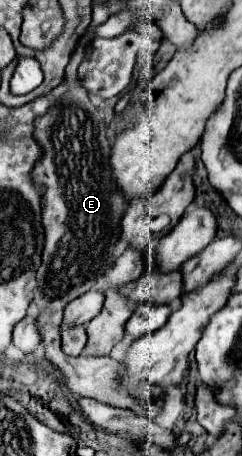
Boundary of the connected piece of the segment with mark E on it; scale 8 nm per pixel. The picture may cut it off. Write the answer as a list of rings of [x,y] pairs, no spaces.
[[[70,87],[60,99],[52,103],[52,109],[44,113],[44,117],[36,119],[36,141],[42,147],[42,157],[36,161],[30,177],[32,181],[42,187],[44,195],[40,197],[42,205],[42,225],[44,225],[44,253],[42,253],[42,267],[36,271],[38,287],[34,289],[34,303],[40,307],[40,315],[36,317],[36,327],[42,337],[42,345],[46,347],[46,359],[62,373],[66,387],[80,397],[92,397],[106,405],[132,409],[136,413],[144,413],[146,417],[154,417],[158,411],[158,405],[152,405],[150,409],[138,405],[132,397],[126,393],[120,393],[116,389],[116,363],[110,357],[68,357],[60,349],[60,323],[62,313],[68,301],[84,295],[90,291],[98,279],[100,273],[104,273],[106,259],[112,257],[114,247],[120,237],[120,219],[126,211],[126,197],[116,189],[110,169],[108,169],[108,153],[110,153],[110,141],[106,137],[106,125],[102,117],[98,115],[98,109],[92,105],[88,91],[84,87]]]

